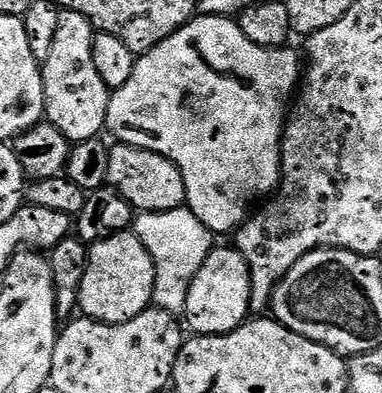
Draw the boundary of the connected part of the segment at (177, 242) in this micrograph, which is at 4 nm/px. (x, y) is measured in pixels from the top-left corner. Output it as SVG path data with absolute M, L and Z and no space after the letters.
M185 205L170 211L147 211L138 214L135 219L135 231L142 237L157 235L155 303L162 311L170 311L172 315L180 316L187 305L187 289L191 289L191 281L195 281L195 273L199 273L199 265L207 261L215 246L213 232L207 230L199 221L199 217L195 217L195 213Z

